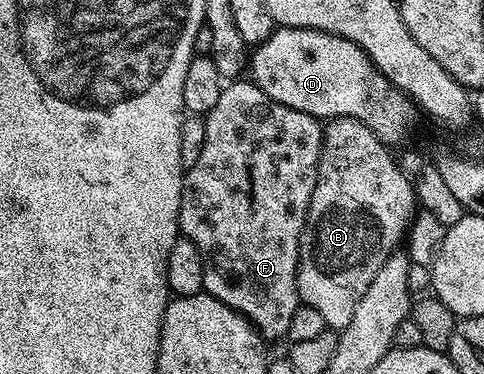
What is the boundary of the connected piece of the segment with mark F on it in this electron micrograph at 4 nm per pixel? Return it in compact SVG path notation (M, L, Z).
M247 79L232 80L205 120L205 147L201 147L201 159L183 174L180 234L201 251L205 263L203 287L208 295L243 314L264 342L286 338L293 311L297 311L301 303L297 270L301 242L307 229L307 212L319 174L324 126L320 118L269 99L265 91Z

